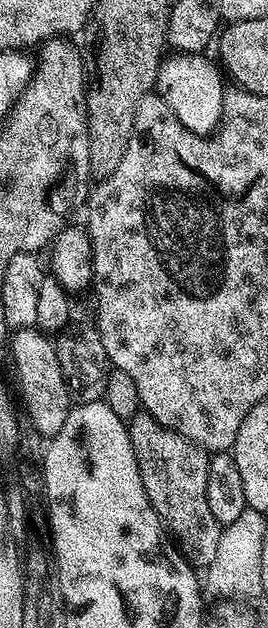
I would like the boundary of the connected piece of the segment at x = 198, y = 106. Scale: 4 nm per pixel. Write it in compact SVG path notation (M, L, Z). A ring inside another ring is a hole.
M174 53L163 58L158 69L157 94L172 109L172 113L192 133L207 136L222 121L222 96L224 75L217 66L213 67L202 53Z

